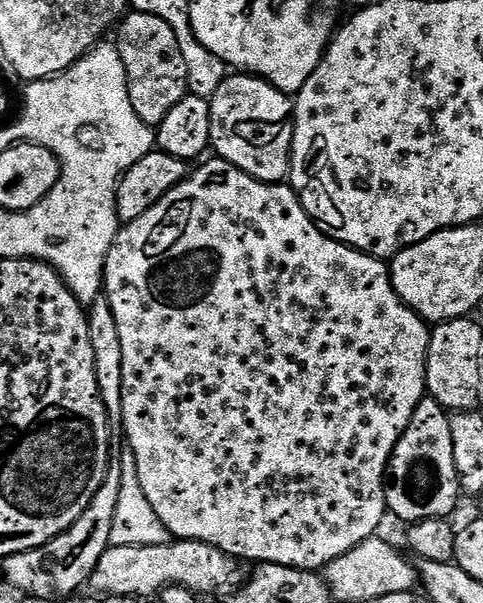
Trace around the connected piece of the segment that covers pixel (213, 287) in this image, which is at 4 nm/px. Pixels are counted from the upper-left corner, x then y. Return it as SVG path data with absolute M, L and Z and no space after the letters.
M221 158L207 159L207 164L199 163L198 169L191 171L185 180L177 186L170 188L152 210L140 214L140 218L123 223L118 230L118 237L114 239L112 250L106 259L106 279L104 281L104 298L112 306L112 314L116 314L116 331L120 334L120 347L124 349L124 414L122 415L121 431L126 432L128 451L136 458L136 470L140 473L140 486L144 490L144 498L156 510L156 518L164 522L164 526L170 532L171 537L179 540L199 540L205 544L211 544L218 548L225 556L235 561L254 560L255 565L279 564L280 566L292 566L303 568L309 572L325 570L336 558L348 554L360 542L371 539L374 532L382 524L382 519L388 516L386 506L386 467L390 461L392 450L396 442L410 427L416 406L427 395L426 391L426 355L430 345L431 329L427 321L415 314L415 312L402 301L396 294L394 283L390 280L390 270L385 259L370 256L367 252L361 252L350 248L347 244L341 244L330 235L329 231L323 230L304 210L304 206L298 201L298 193L285 183L266 184L255 176L249 176L244 170L232 166L227 160Z

